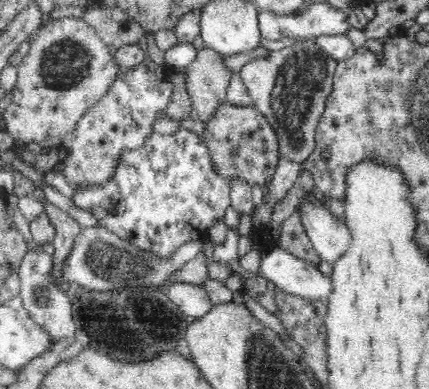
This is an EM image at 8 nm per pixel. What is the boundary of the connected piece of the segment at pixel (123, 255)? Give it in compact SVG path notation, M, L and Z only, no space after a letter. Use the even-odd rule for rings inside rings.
M85 227L80 229L79 234L73 238L73 246L69 256L63 260L61 268L61 278L65 282L76 282L85 289L95 291L105 291L108 289L123 289L126 287L145 286L159 287L166 281L165 278L173 272L179 270L183 262L191 261L199 253L203 252L206 244L212 248L212 257L214 262L227 262L238 257L238 243L240 235L233 229L227 229L227 238L223 244L215 244L207 240L193 240L178 248L178 251L168 259L159 259L157 255L149 256L147 252L141 251L135 245L129 245L127 241L119 238L114 232L105 227Z

